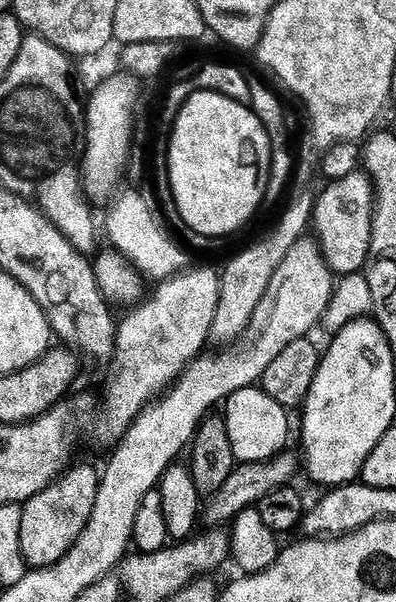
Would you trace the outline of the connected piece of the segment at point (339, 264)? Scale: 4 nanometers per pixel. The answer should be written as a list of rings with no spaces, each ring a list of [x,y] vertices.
[[[365,172],[334,181],[326,190],[317,194],[314,202],[313,232],[331,273],[345,275],[361,273],[368,259],[370,240],[374,230],[374,182]]]

